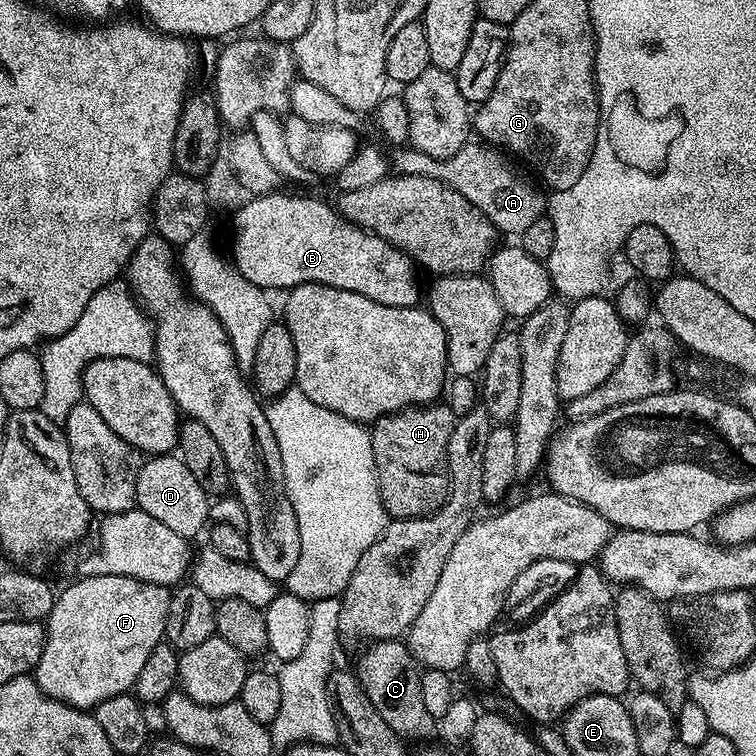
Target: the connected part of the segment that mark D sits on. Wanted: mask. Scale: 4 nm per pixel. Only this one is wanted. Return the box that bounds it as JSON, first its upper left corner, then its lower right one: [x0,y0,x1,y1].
[136,455,210,538]

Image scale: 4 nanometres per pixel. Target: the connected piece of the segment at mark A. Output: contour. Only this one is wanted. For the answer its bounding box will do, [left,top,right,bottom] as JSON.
[390,140,547,236]

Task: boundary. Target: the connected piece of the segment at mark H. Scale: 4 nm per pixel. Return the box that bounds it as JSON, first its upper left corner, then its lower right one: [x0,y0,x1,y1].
[371,402,458,519]

